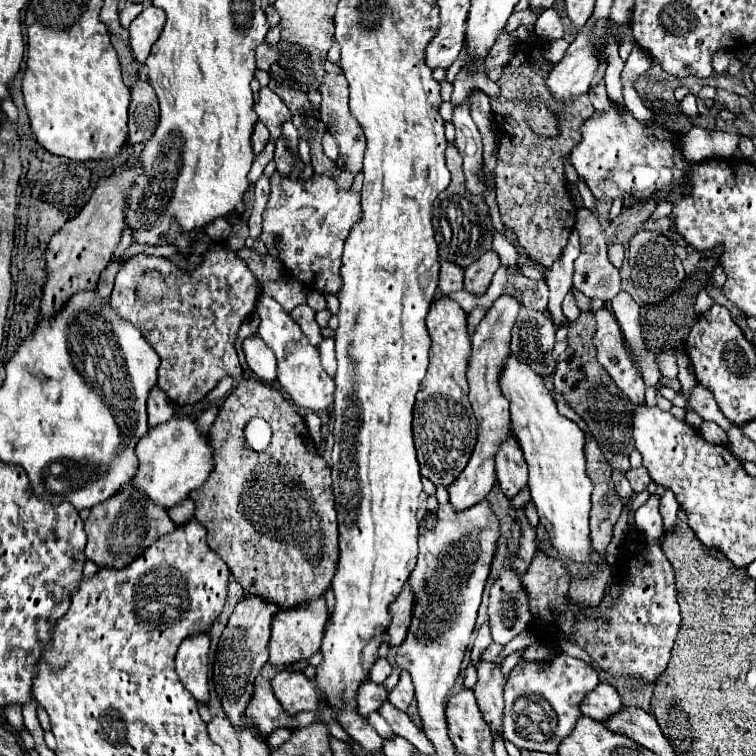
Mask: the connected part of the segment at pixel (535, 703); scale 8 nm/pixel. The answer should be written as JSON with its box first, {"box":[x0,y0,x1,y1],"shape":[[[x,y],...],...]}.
{"box":[505,653,597,753],"shape":[[[565,653],[557,655],[557,659],[551,659],[551,663],[521,659],[505,685],[505,741],[511,741],[515,747],[543,747],[541,751],[555,753],[563,737],[575,729],[575,723],[581,717],[579,705],[583,697],[597,685],[597,671],[589,663]]]}

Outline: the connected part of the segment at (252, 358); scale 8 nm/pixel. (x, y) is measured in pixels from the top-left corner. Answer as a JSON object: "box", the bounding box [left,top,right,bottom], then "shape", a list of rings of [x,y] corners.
{"box":[243,337,277,385],"shape":[[[249,337],[243,341],[243,353],[249,369],[257,375],[257,381],[273,385],[277,379],[277,359],[275,353],[263,343],[263,339]]]}

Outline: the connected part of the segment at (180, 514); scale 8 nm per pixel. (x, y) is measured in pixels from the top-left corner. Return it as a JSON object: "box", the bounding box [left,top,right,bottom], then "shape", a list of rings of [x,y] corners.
{"box":[169,499,195,525],"shape":[[[185,499],[183,503],[179,503],[179,507],[173,507],[169,511],[169,517],[173,519],[175,525],[183,525],[183,523],[191,521],[195,517],[195,503],[191,499]]]}

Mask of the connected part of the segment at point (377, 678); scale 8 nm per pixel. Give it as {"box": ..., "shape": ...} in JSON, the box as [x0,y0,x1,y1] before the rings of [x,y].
{"box":[369,659,393,683],"shape":[[[377,659],[377,661],[373,663],[373,667],[371,667],[369,677],[371,677],[371,681],[375,681],[375,683],[383,683],[383,681],[391,675],[391,671],[393,671],[393,667],[389,665],[387,659]]]}

